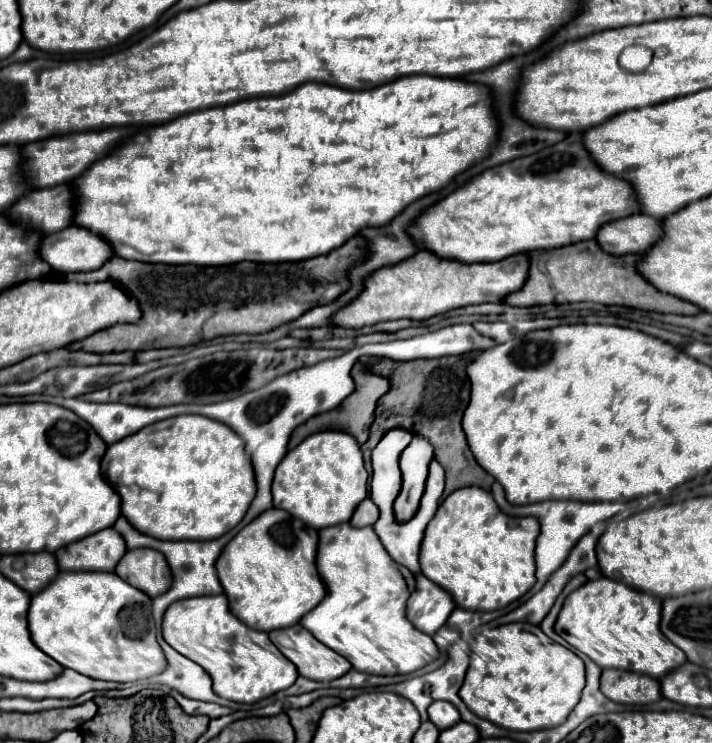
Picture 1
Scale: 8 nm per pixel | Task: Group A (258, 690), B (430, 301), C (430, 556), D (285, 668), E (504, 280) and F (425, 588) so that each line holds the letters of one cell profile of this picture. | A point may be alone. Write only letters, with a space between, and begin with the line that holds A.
A D
B E
C
F

